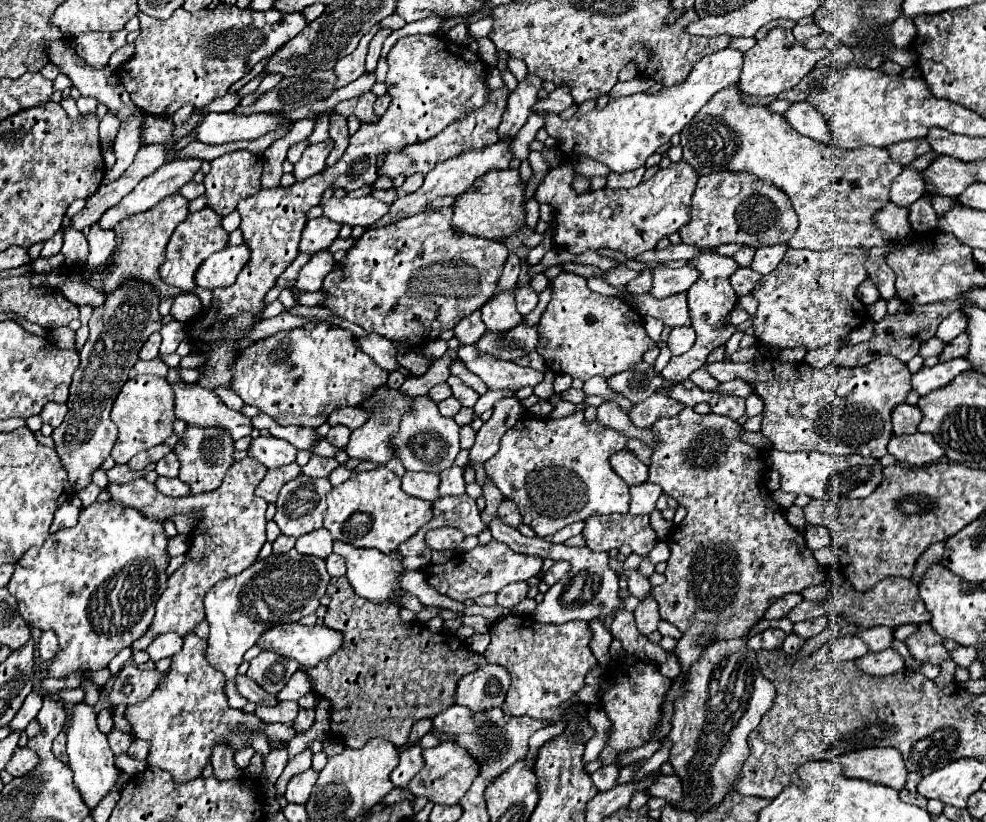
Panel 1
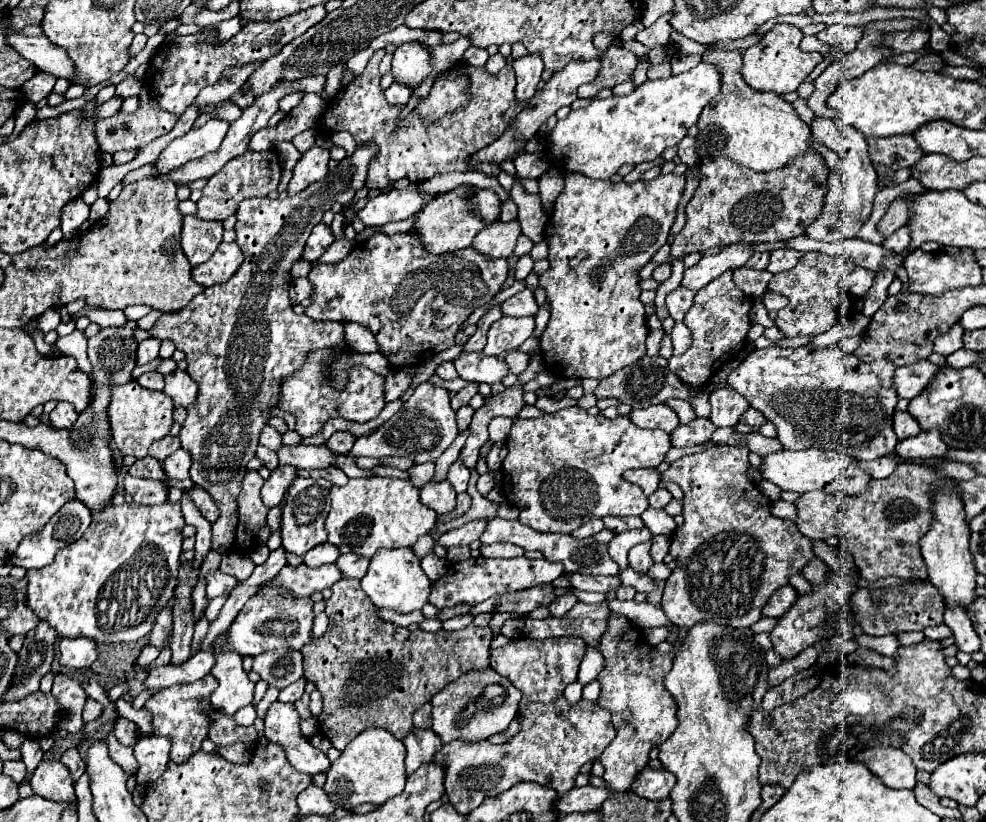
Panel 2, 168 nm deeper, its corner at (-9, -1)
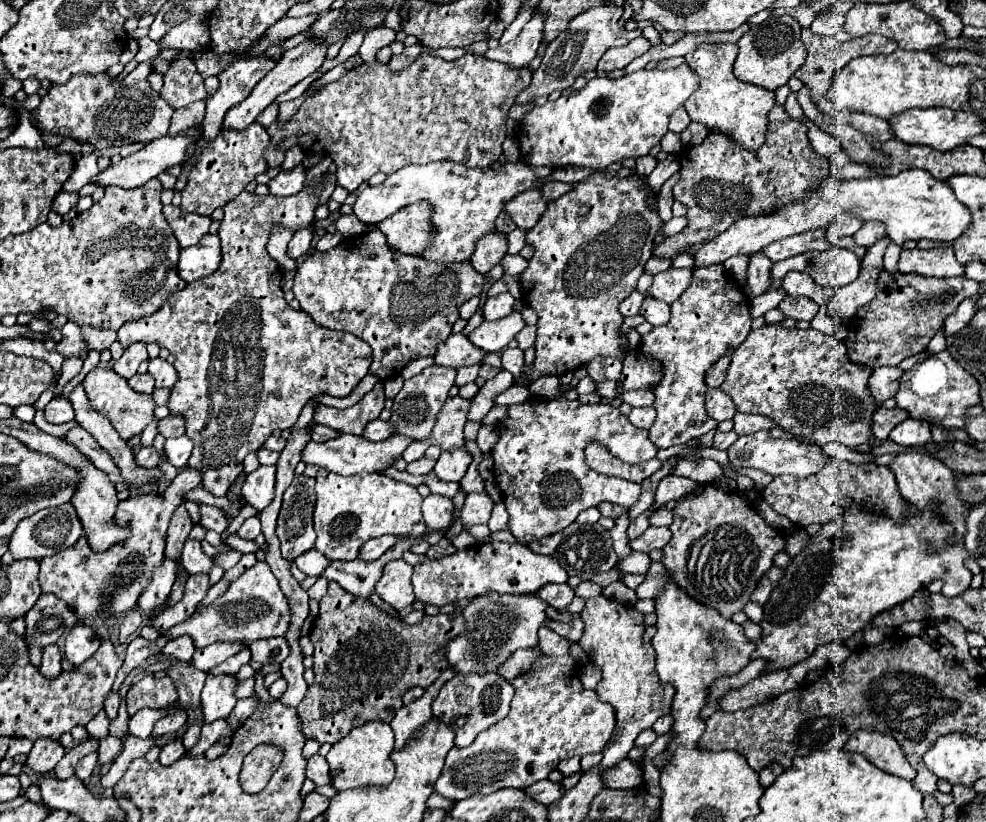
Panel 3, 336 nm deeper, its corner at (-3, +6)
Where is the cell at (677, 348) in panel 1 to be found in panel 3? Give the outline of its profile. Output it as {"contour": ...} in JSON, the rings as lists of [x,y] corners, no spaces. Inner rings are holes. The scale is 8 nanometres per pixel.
{"contour":[[[646,299],[640,313],[644,313],[646,321],[650,321],[652,325],[664,325],[664,321],[668,321],[670,317],[670,305],[656,299]]]}

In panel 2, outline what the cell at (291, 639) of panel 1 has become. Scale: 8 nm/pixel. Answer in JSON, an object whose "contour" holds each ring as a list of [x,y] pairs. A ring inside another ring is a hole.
{"contour":[[[264,586],[246,602],[246,606],[238,612],[238,616],[230,624],[222,650],[236,652],[240,656],[258,656],[260,652],[276,648],[300,650],[304,644],[312,640],[312,620],[314,620],[312,606],[314,604],[310,598],[292,596],[284,588]]]}

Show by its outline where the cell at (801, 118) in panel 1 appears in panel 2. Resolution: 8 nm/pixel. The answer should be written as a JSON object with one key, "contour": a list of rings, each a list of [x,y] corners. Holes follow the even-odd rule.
{"contour":[[[814,118],[812,126],[812,136],[814,140],[822,142],[824,146],[828,146],[830,150],[834,150],[840,160],[842,160],[842,172],[846,176],[844,180],[844,194],[842,194],[842,204],[840,204],[840,216],[842,218],[858,218],[862,222],[866,222],[870,218],[872,212],[872,202],[874,202],[874,194],[878,192],[876,186],[876,170],[870,164],[868,152],[866,152],[866,138],[856,130],[850,128],[846,124],[842,124],[842,120],[826,120],[826,118]]]}

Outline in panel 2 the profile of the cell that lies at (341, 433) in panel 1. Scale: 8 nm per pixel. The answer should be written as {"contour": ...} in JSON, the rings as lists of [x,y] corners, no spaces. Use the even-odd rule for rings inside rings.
{"contour":[[[334,432],[334,434],[328,438],[326,446],[328,446],[332,452],[342,452],[342,454],[346,454],[346,452],[350,452],[350,448],[354,446],[354,442],[356,442],[356,436],[354,436],[352,432]]]}

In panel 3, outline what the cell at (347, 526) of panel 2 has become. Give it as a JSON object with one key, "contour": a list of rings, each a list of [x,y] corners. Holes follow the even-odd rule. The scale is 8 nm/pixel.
{"contour":[[[328,473],[328,477],[316,477],[316,497],[316,549],[324,553],[330,561],[352,561],[356,559],[358,549],[364,541],[382,535],[406,535],[416,523],[422,521],[422,497],[416,487],[402,481],[394,481],[380,473],[358,473],[352,477]]]}

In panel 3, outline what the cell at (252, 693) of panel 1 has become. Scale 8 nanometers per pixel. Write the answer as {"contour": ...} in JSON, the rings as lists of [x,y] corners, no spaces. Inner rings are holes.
{"contour":[[[312,755],[306,761],[306,777],[312,779],[316,785],[328,785],[330,775],[328,775],[328,761],[322,755]]]}

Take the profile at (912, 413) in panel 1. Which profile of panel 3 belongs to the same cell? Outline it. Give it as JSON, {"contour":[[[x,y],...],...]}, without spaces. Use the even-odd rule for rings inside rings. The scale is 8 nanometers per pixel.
{"contour":[[[880,407],[880,409],[874,413],[874,417],[872,417],[872,433],[874,433],[874,437],[880,439],[880,441],[888,439],[890,431],[892,431],[898,423],[902,423],[904,419],[908,419],[908,413],[906,413],[904,409],[900,409],[900,407],[896,407],[896,409]]]}

